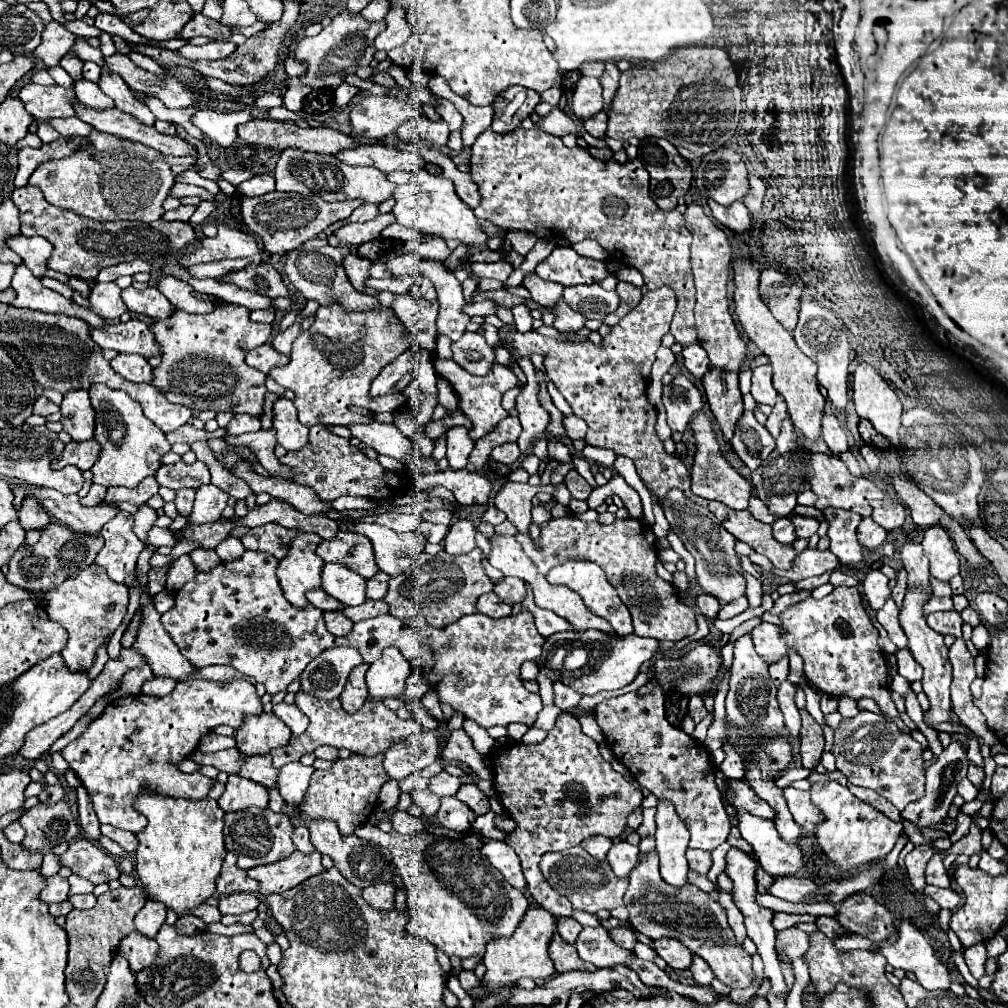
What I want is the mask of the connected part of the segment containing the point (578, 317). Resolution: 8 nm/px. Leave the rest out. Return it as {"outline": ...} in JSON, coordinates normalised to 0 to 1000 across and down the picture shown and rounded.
{"outline":[[[558,296],[550,304],[550,312],[552,312],[550,325],[554,325],[556,329],[562,329],[562,331],[569,331],[569,329],[577,327],[581,321],[581,313],[577,313],[575,310],[569,310]]]}

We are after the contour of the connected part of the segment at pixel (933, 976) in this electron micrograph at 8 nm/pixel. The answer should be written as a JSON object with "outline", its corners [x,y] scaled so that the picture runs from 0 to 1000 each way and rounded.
{"outline":[[[895,915],[893,917],[893,925],[889,927],[889,933],[875,933],[875,935],[863,935],[859,933],[859,929],[851,929],[849,925],[839,925],[829,929],[827,938],[831,942],[845,942],[845,940],[859,940],[859,942],[871,942],[885,960],[895,960],[899,964],[905,964],[909,968],[909,972],[919,980],[919,982],[938,982],[942,978],[942,970],[940,970],[940,960],[937,954],[933,954],[933,950],[927,946],[927,940],[919,935],[919,931],[915,929],[915,925],[911,921],[907,921],[903,915]]]}

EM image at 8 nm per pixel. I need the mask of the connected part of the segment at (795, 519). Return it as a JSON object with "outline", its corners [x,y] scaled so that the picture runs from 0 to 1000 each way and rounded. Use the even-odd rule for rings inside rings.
{"outline":[[[784,510],[784,512],[780,512],[780,514],[786,516],[786,520],[788,520],[788,524],[790,524],[790,534],[800,534],[800,536],[802,536],[806,530],[810,530],[812,520],[813,520],[810,514],[804,514],[804,512]]]}

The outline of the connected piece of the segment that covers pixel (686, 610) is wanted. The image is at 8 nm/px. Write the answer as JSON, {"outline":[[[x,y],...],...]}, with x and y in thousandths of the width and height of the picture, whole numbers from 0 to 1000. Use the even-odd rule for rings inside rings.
{"outline":[[[563,510],[560,514],[548,514],[542,522],[538,522],[538,532],[536,532],[536,540],[530,540],[526,536],[526,532],[518,534],[518,544],[522,548],[522,552],[530,558],[530,562],[534,563],[536,569],[544,569],[546,563],[560,560],[563,556],[585,556],[591,558],[593,562],[597,562],[597,565],[601,567],[605,579],[613,585],[613,591],[617,593],[617,597],[623,601],[627,615],[629,615],[629,629],[633,631],[641,631],[641,633],[651,633],[651,635],[667,635],[673,637],[677,633],[683,633],[690,627],[690,611],[688,605],[681,599],[677,599],[673,585],[668,579],[657,575],[651,569],[651,556],[653,556],[653,542],[651,542],[651,532],[647,528],[647,524],[635,516],[611,516],[605,522],[597,522],[595,518],[579,518],[575,514],[571,514],[569,510]]]}

